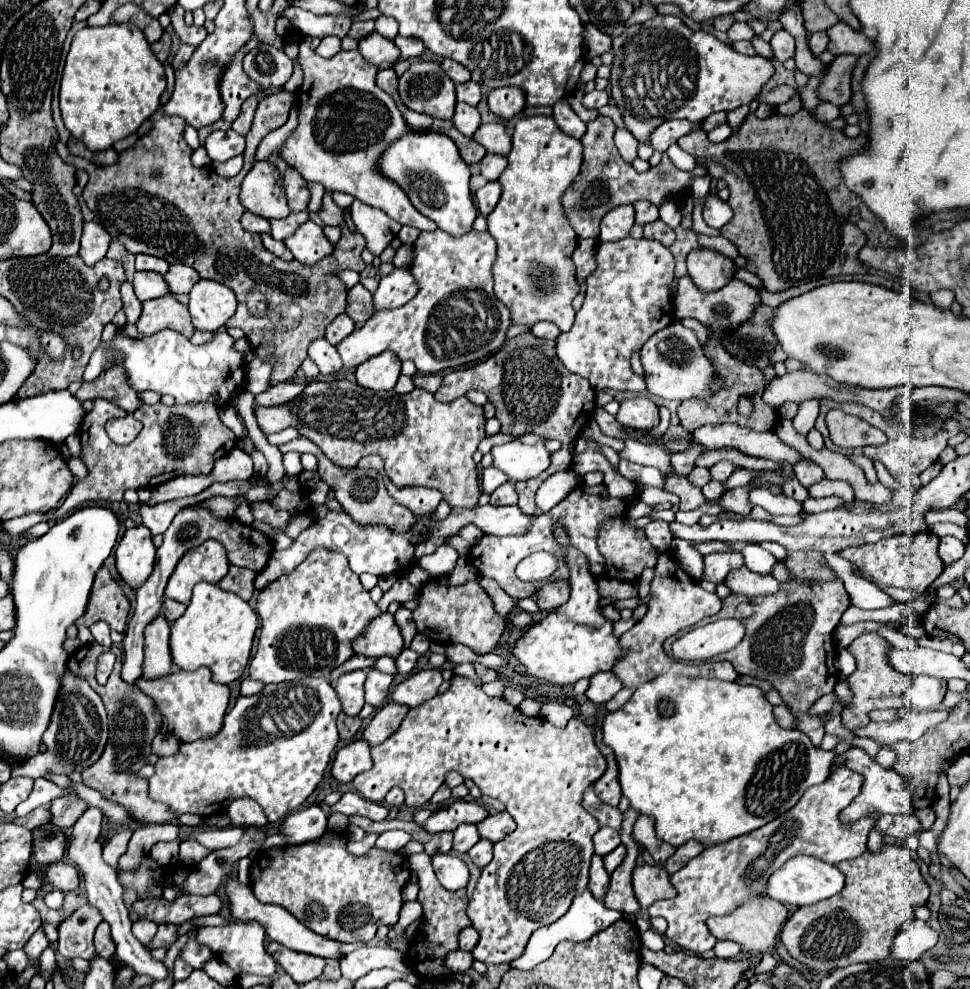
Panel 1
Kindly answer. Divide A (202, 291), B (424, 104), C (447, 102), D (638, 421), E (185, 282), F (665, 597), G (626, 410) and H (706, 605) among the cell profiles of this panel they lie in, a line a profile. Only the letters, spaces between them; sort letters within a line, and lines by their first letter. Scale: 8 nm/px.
A
B C
D G
E
F H

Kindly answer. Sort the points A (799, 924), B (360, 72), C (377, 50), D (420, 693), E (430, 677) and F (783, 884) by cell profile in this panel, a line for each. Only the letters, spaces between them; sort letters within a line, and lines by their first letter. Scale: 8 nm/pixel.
A
B
C
D E
F

